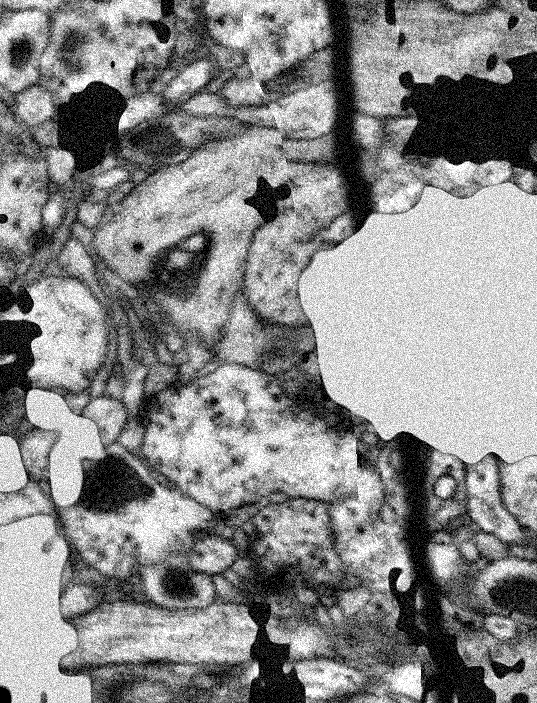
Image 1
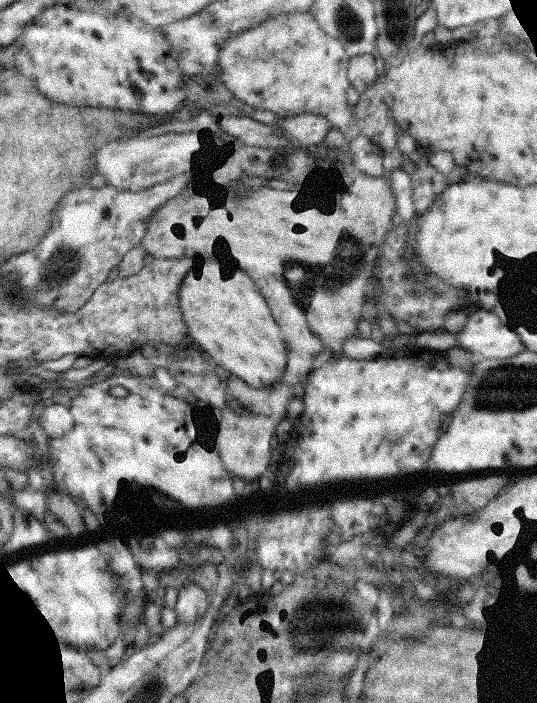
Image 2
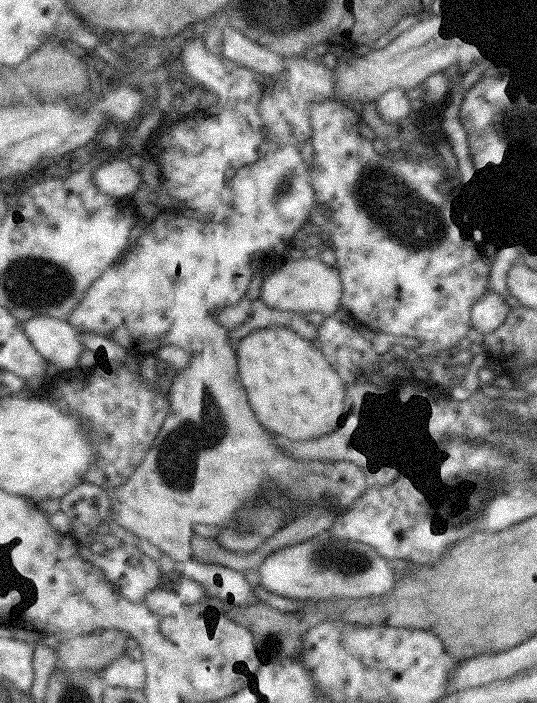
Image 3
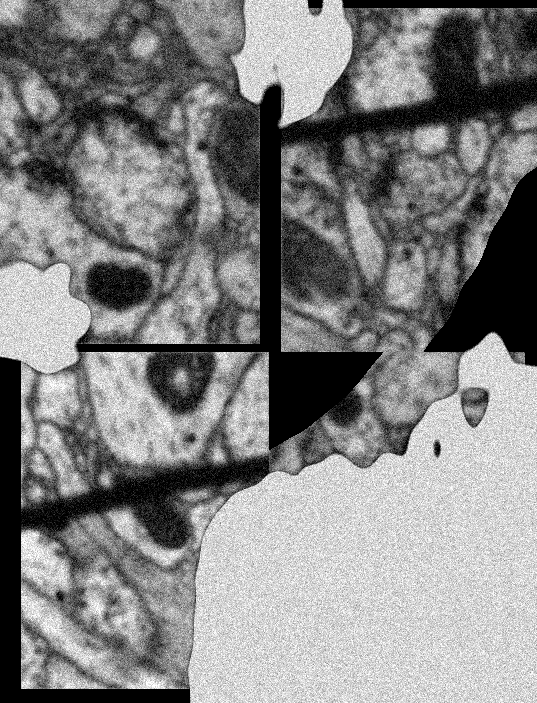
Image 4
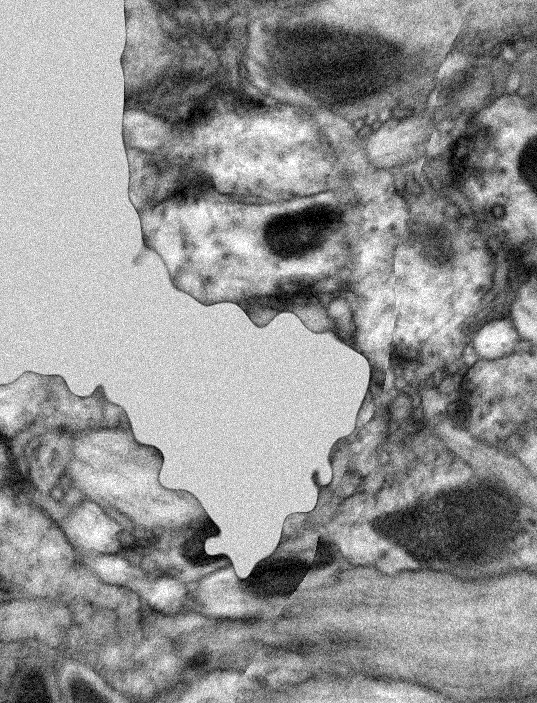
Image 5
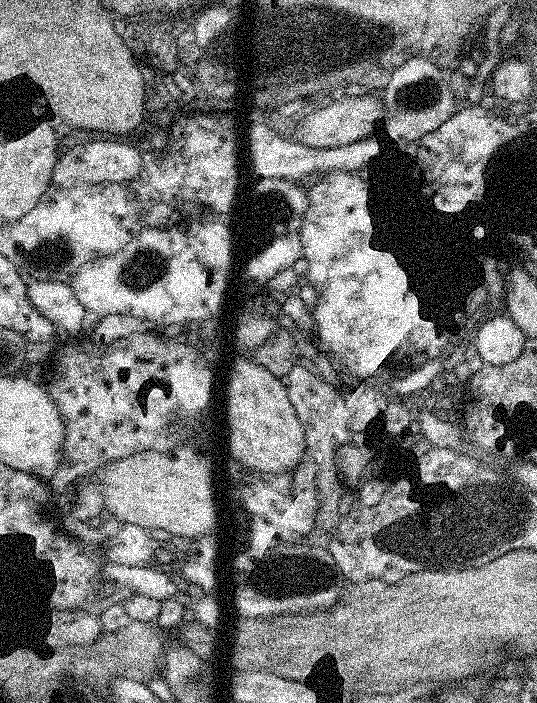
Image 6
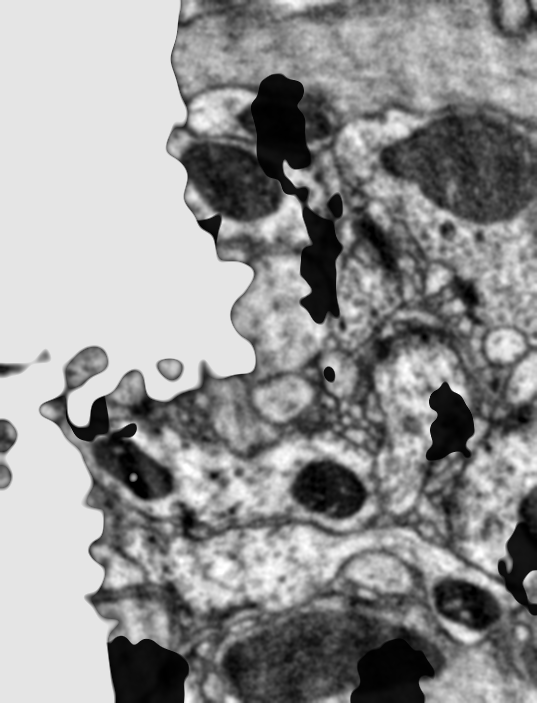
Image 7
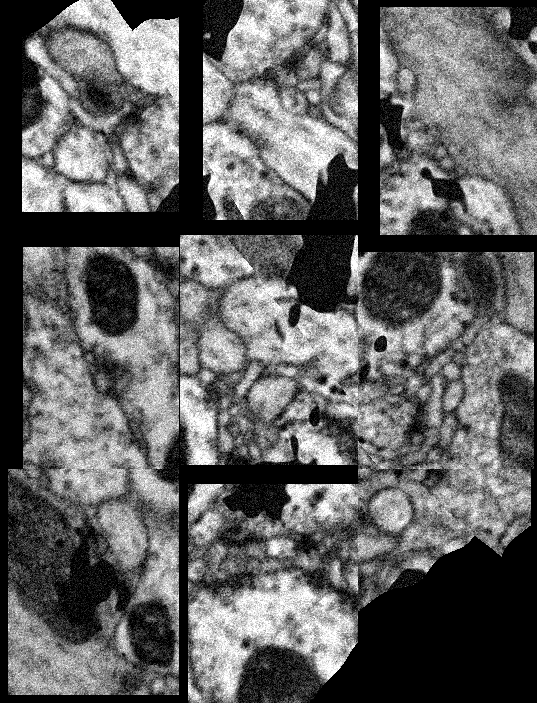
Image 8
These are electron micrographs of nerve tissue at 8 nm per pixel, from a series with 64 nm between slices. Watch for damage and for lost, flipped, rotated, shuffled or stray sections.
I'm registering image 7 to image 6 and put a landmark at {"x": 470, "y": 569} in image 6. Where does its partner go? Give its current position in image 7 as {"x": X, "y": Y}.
{"x": 477, "y": 110}

